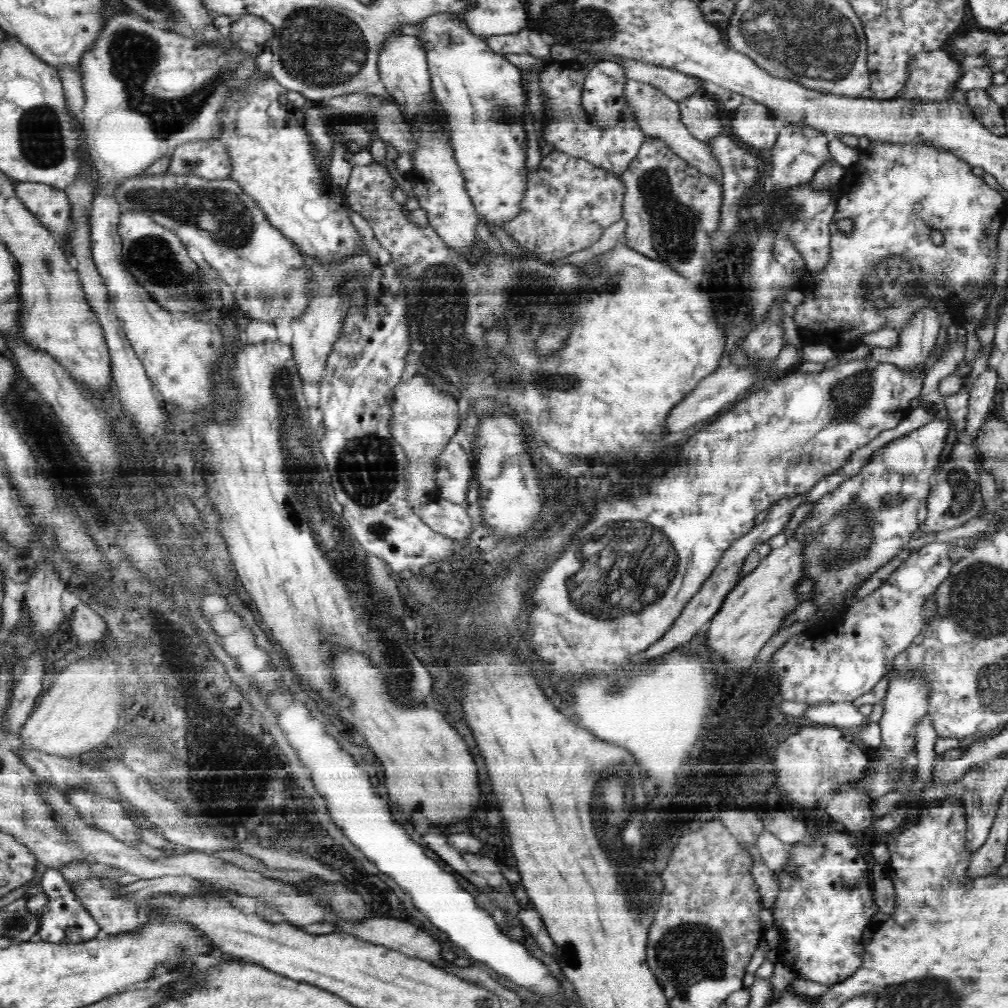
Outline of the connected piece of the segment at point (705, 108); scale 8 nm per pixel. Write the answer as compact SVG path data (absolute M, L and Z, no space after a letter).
M688 96L677 103L682 122L698 140L706 143L724 134L724 124L718 117L718 108L711 96Z

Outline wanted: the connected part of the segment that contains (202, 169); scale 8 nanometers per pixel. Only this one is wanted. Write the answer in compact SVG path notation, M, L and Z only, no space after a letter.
M218 139L191 141L174 148L166 171L174 175L196 175L206 179L231 176L228 147Z

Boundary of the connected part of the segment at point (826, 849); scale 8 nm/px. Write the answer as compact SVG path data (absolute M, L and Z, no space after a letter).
M824 827L823 831L819 832L804 840L804 842L796 842L796 844L790 845L790 860L788 860L788 869L786 871L774 871L778 874L780 880L779 894L774 902L774 908L770 908L774 917L774 926L777 928L780 936L782 936L783 944L777 950L779 958L778 962L786 963L789 968L792 968L799 978L805 978L806 980L812 980L812 982L820 982L820 984L826 984L832 986L848 979L860 966L862 966L862 960L864 956L864 946L862 946L862 934L866 930L866 926L869 926L870 918L876 915L878 912L878 905L874 903L874 897L872 897L872 880L870 879L870 873L868 873L868 866L864 861L864 858L856 849L857 839L848 836L845 832L832 830L832 828Z

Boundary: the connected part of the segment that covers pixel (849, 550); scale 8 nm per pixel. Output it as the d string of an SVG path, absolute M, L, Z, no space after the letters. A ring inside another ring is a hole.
M950 415L947 419L935 419L933 421L928 422L926 425L909 432L907 435L903 437L894 439L890 441L887 445L873 452L873 455L868 460L868 462L861 468L859 474L855 476L851 476L848 480L842 482L834 491L823 495L819 500L814 502L814 508L810 510L810 514L800 522L796 529L794 529L796 540L803 540L807 542L808 551L804 554L804 563L806 563L806 577L812 578L814 580L815 585L812 589L812 598L810 601L816 605L816 608L823 606L825 609L829 608L831 605L835 606L842 599L844 599L846 592L849 590L859 588L862 583L865 582L874 572L876 572L881 566L888 564L892 557L895 557L898 553L902 552L909 544L909 541L912 539L912 533L918 528L918 520L916 519L916 514L918 514L918 506L919 502L929 496L930 492L930 484L929 478L935 472L936 469L939 468L942 463L941 454L942 450L944 450L944 444L946 444L946 434L948 434L948 430L953 427L953 419L954 416ZM886 495L902 495L904 496L904 500L900 502L900 504L896 504L896 506L885 506L883 504L883 498Z

